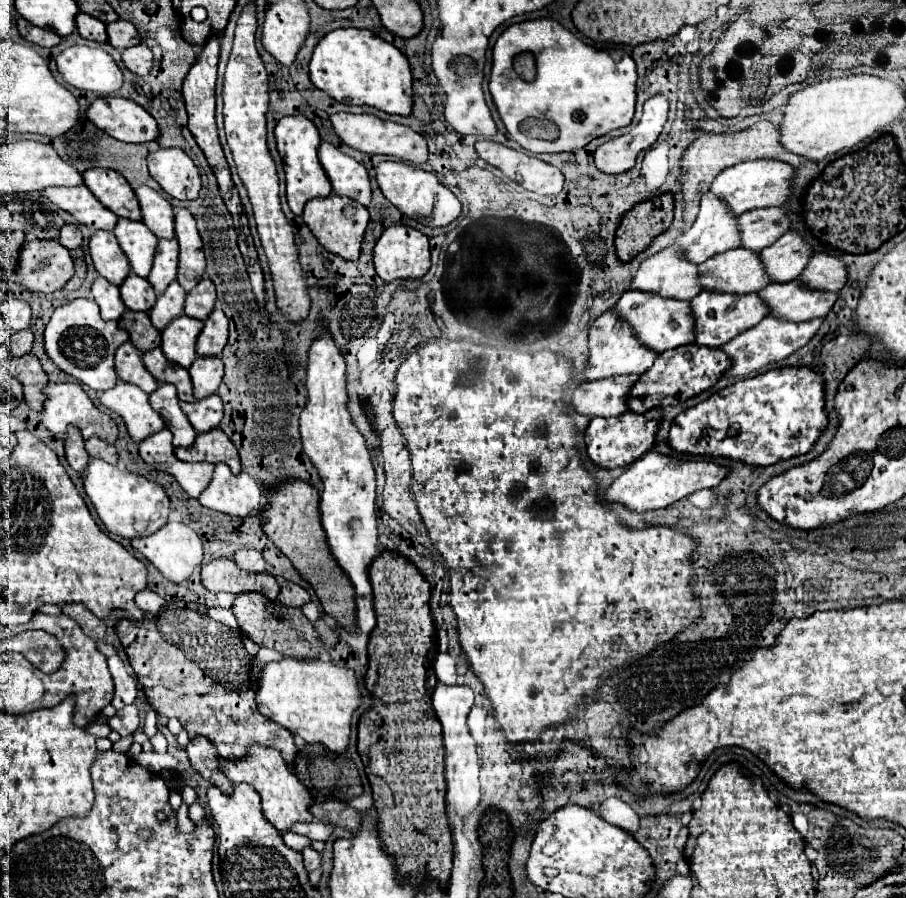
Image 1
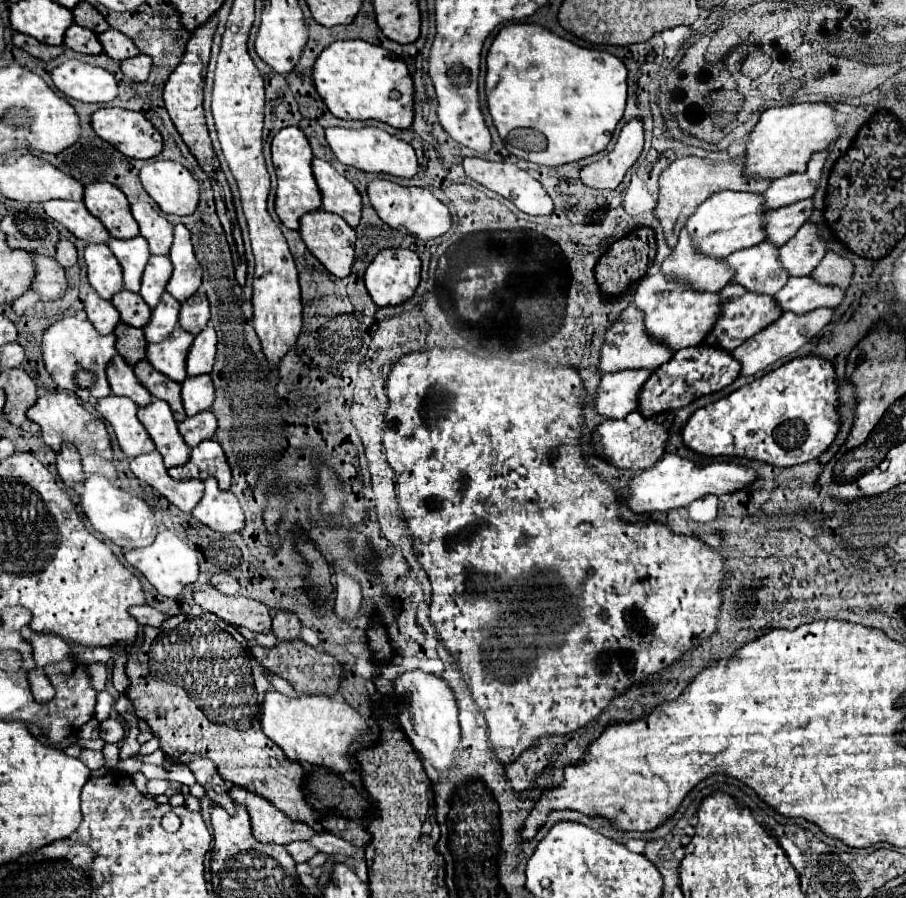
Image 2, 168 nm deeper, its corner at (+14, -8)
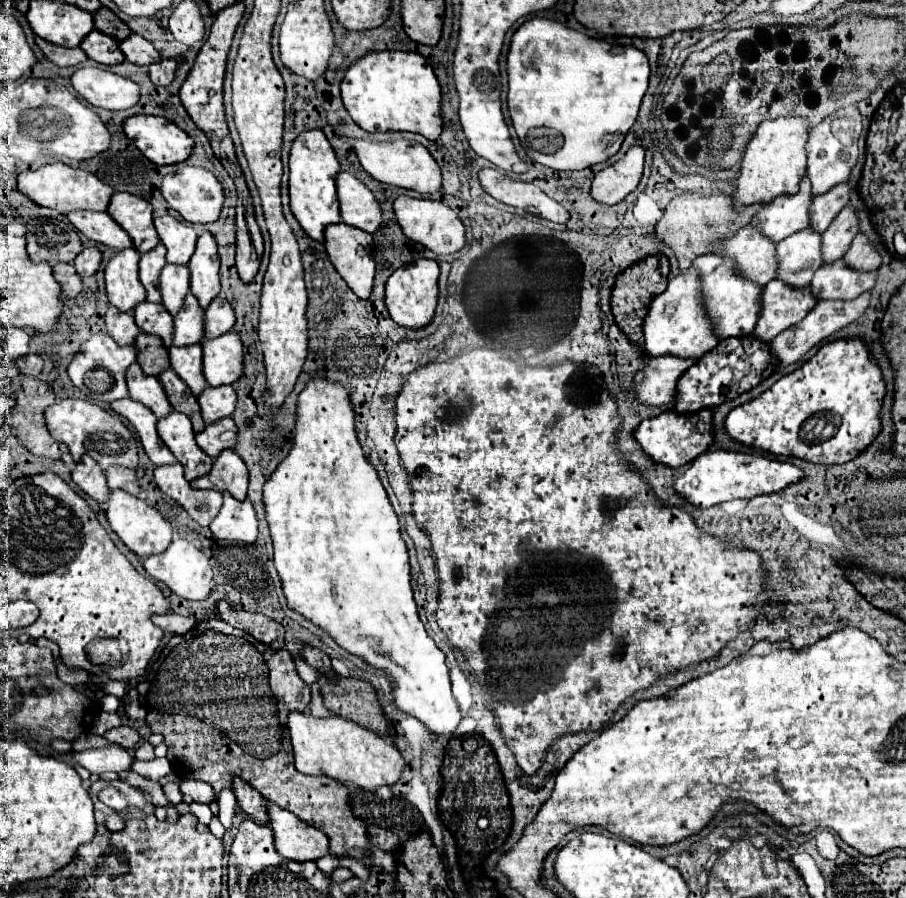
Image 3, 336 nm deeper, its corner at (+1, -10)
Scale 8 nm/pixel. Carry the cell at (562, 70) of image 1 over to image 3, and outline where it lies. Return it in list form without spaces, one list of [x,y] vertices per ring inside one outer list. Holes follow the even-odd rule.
[[[531,18],[511,38],[507,76],[509,114],[525,154],[555,170],[583,170],[617,154],[647,92],[649,62],[633,46],[613,48],[555,20]]]

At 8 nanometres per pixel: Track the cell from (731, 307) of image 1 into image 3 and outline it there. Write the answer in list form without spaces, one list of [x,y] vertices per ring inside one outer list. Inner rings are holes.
[[[771,280],[761,290],[761,312],[751,336],[761,342],[771,342],[779,332],[803,320],[815,304],[809,288],[795,290],[779,280]]]

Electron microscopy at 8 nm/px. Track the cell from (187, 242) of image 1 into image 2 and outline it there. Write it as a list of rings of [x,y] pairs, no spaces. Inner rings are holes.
[[[182,224],[174,226],[174,246],[170,250],[170,260],[174,264],[174,272],[166,290],[178,302],[186,302],[202,284],[202,266],[194,256],[190,232]]]

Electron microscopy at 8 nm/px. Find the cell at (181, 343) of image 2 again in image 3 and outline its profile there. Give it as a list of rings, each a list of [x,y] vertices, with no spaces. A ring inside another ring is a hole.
[[[199,342],[183,348],[177,346],[169,348],[171,368],[185,380],[185,384],[191,388],[195,396],[203,390],[203,386],[207,386],[201,368],[201,358],[203,358],[203,346]]]

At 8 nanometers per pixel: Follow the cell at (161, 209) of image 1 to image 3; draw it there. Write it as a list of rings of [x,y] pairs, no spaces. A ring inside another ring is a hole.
[[[155,216],[153,220],[155,220],[157,234],[167,248],[167,262],[187,264],[195,250],[195,242],[199,236],[197,230],[191,226],[185,226],[173,216]]]

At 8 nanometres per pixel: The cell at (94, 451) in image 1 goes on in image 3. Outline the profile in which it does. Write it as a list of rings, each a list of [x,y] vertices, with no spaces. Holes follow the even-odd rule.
[[[109,466],[105,470],[105,476],[107,476],[107,484],[109,488],[121,488],[129,494],[137,494],[139,492],[139,484],[137,484],[137,478],[135,478],[135,470],[131,468],[125,468],[125,466]]]

